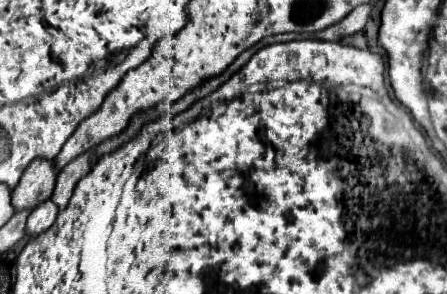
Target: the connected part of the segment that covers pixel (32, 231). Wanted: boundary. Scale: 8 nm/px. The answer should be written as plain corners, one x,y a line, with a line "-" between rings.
48,199
46,203
42,203
40,207
36,207
30,215
28,215
28,223
26,223
26,233
34,239
36,235
42,235
44,231
48,231
48,227
52,227
52,223
56,221
58,209
56,205
52,205
52,201

